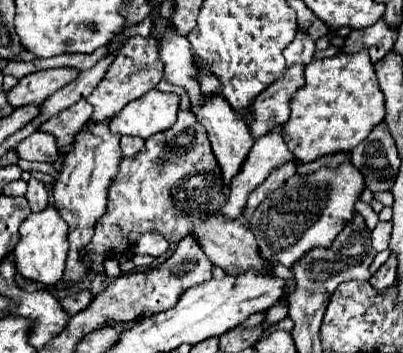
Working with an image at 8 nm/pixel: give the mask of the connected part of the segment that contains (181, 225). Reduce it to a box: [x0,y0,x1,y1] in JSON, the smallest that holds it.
[86,109,228,257]

